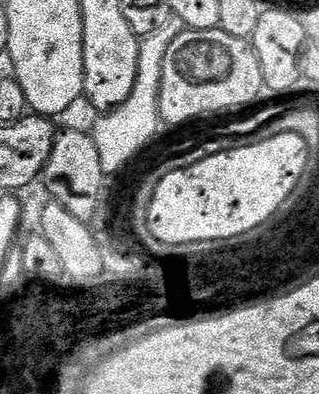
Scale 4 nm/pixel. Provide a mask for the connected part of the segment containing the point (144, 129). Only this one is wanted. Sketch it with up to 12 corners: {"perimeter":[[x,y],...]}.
{"perimeter":[[172,20],[141,35],[132,96],[92,129],[106,176],[158,134],[160,72]]}

